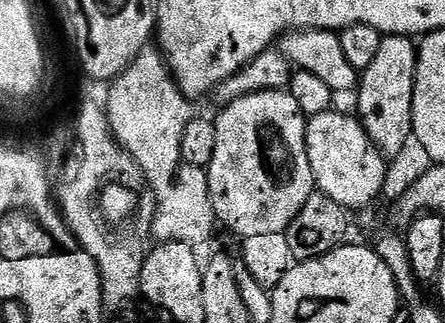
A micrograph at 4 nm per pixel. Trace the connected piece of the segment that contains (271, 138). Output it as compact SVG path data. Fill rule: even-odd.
M288 89L254 90L242 98L232 99L221 115L216 115L215 156L211 156L207 173L213 210L222 223L249 228L272 228L286 231L299 208L315 192L311 160L307 156L305 127L307 116Z

